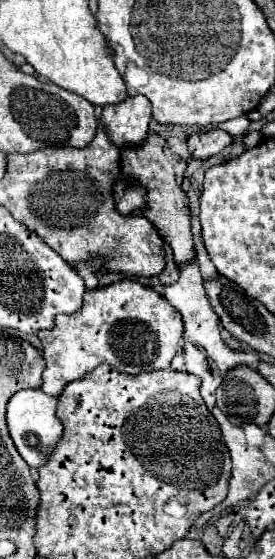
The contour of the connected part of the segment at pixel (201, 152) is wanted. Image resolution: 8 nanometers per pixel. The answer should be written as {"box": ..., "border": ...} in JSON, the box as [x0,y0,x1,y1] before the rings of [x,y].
{"box":[188,129,234,159],"border":[[[212,129],[208,133],[194,133],[188,137],[188,151],[196,159],[208,159],[212,155],[218,155],[232,141],[234,137],[222,129]]]}

